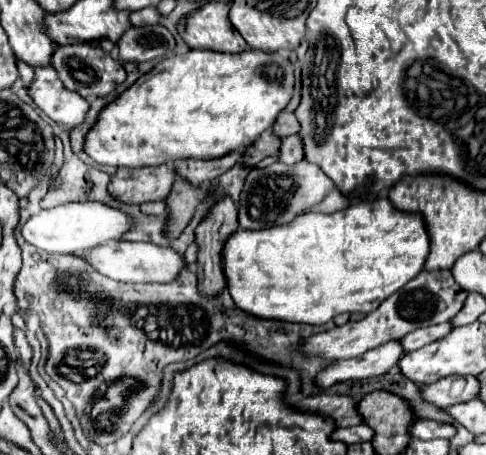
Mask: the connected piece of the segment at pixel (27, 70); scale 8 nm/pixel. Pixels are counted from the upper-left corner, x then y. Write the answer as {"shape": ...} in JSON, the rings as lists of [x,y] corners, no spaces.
{"shape":[[[18,59],[18,70],[20,74],[20,80],[24,82],[24,88],[28,90],[28,88],[30,88],[30,84],[34,82],[34,68]]]}

